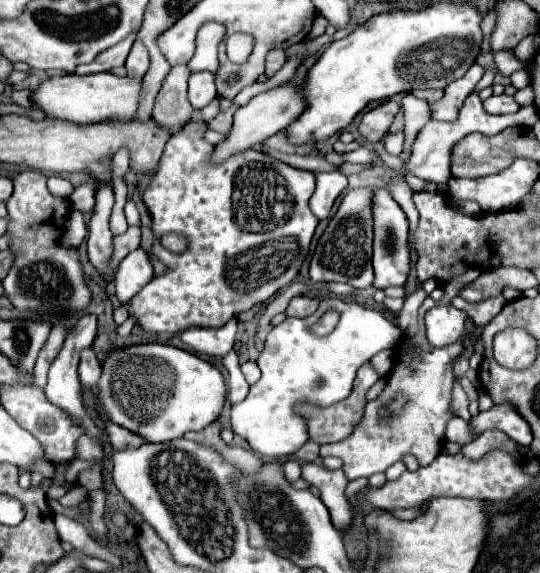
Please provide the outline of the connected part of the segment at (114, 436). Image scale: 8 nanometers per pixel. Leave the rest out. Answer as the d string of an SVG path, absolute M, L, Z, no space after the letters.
M110 421L104 422L104 428L106 428L106 432L108 432L110 442L112 442L116 448L124 448L124 446L128 446L128 444L140 446L140 444L144 442L144 438L140 438L140 434L130 434L130 430L124 430L124 428L120 428L120 426L116 426L116 424L112 424Z

